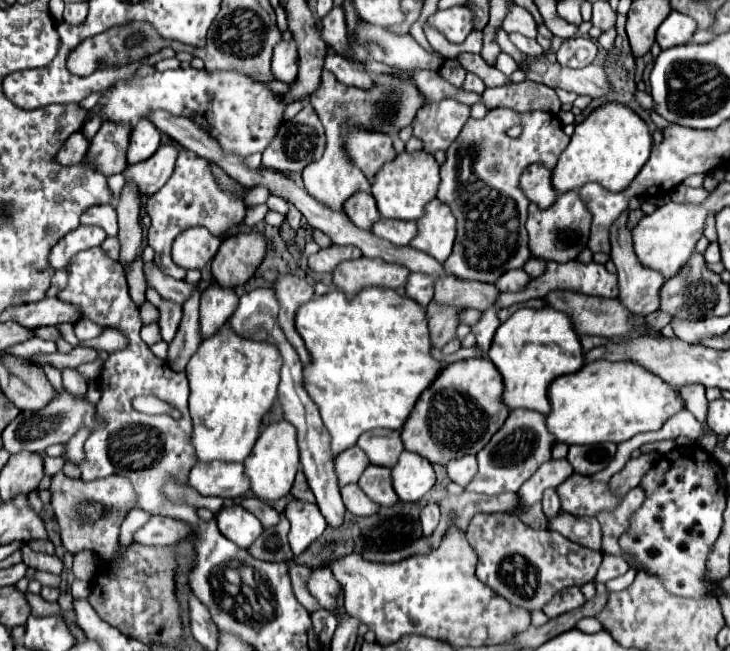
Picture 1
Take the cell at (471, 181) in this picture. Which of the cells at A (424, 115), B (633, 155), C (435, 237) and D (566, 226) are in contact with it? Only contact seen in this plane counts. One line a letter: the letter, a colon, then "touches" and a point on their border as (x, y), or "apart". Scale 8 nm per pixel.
A: touches (458, 135)
B: touches (560, 153)
C: touches (455, 225)
D: touches (527, 230)

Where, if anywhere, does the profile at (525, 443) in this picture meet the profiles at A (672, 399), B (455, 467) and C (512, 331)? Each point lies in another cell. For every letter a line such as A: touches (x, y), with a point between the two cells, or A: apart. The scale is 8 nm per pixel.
A: touches (548, 429)
B: touches (476, 473)
C: touches (529, 409)

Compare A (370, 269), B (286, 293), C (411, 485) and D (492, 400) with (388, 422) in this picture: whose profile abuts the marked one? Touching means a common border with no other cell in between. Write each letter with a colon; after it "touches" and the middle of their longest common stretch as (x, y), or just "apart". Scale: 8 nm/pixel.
A: touches (365, 288)
B: touches (300, 334)
C: apart
D: touches (419, 396)

